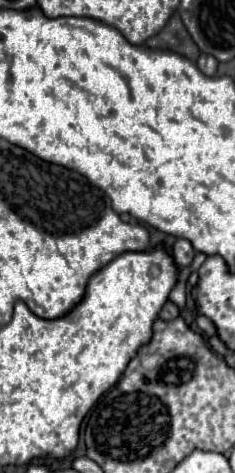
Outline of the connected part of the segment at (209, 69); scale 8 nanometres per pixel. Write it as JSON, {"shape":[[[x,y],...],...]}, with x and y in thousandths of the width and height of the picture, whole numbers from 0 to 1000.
{"shape":[[[851,116],[843,129],[834,129],[843,146],[868,154],[868,159],[911,159],[919,154],[919,142],[928,142],[928,129],[902,121],[902,116]]]}

